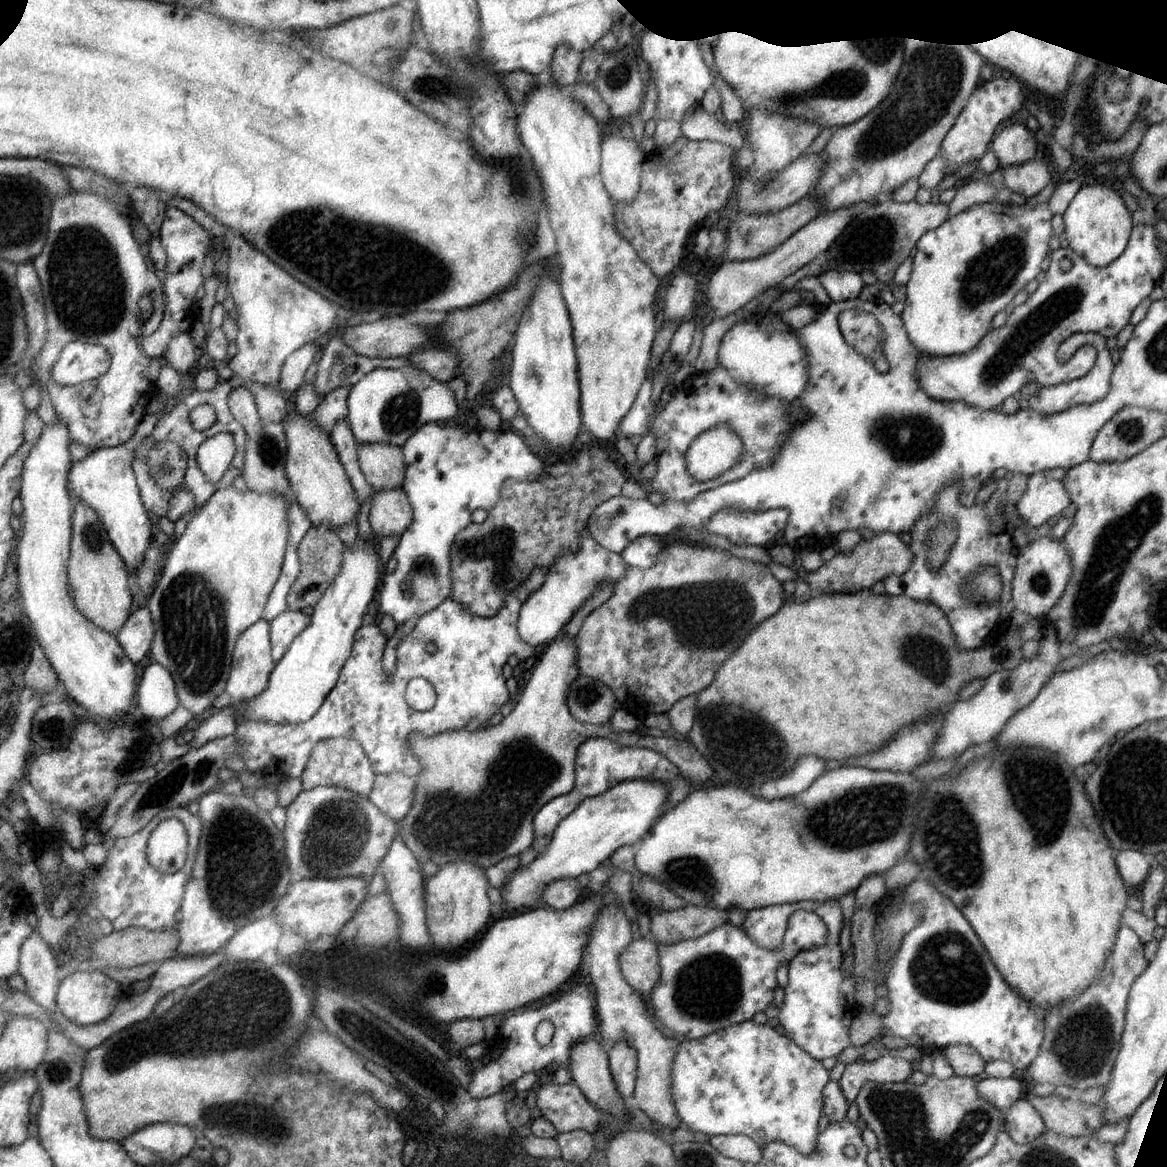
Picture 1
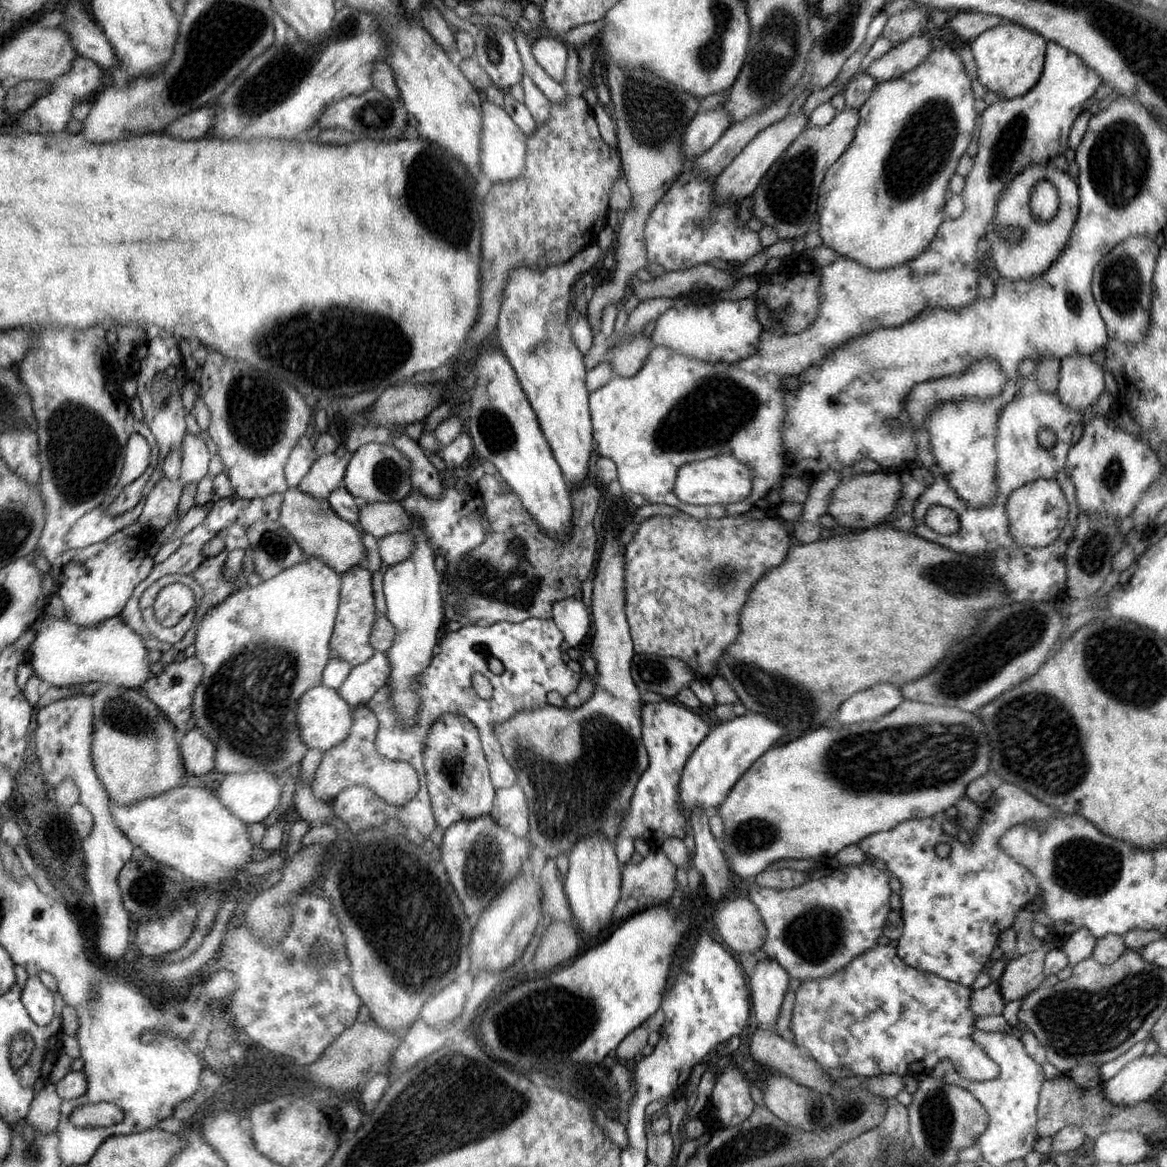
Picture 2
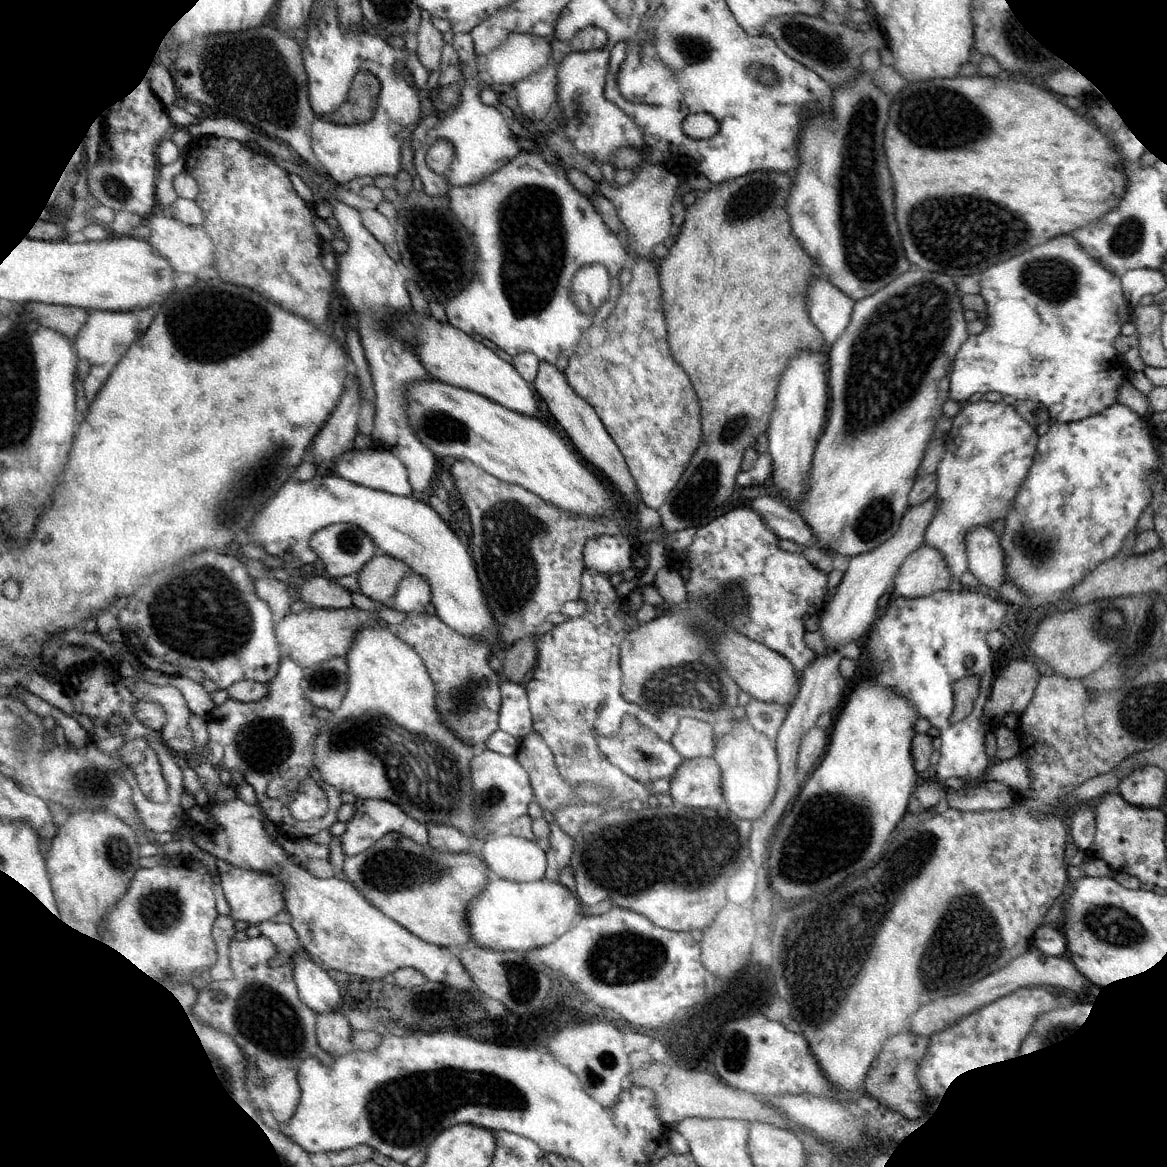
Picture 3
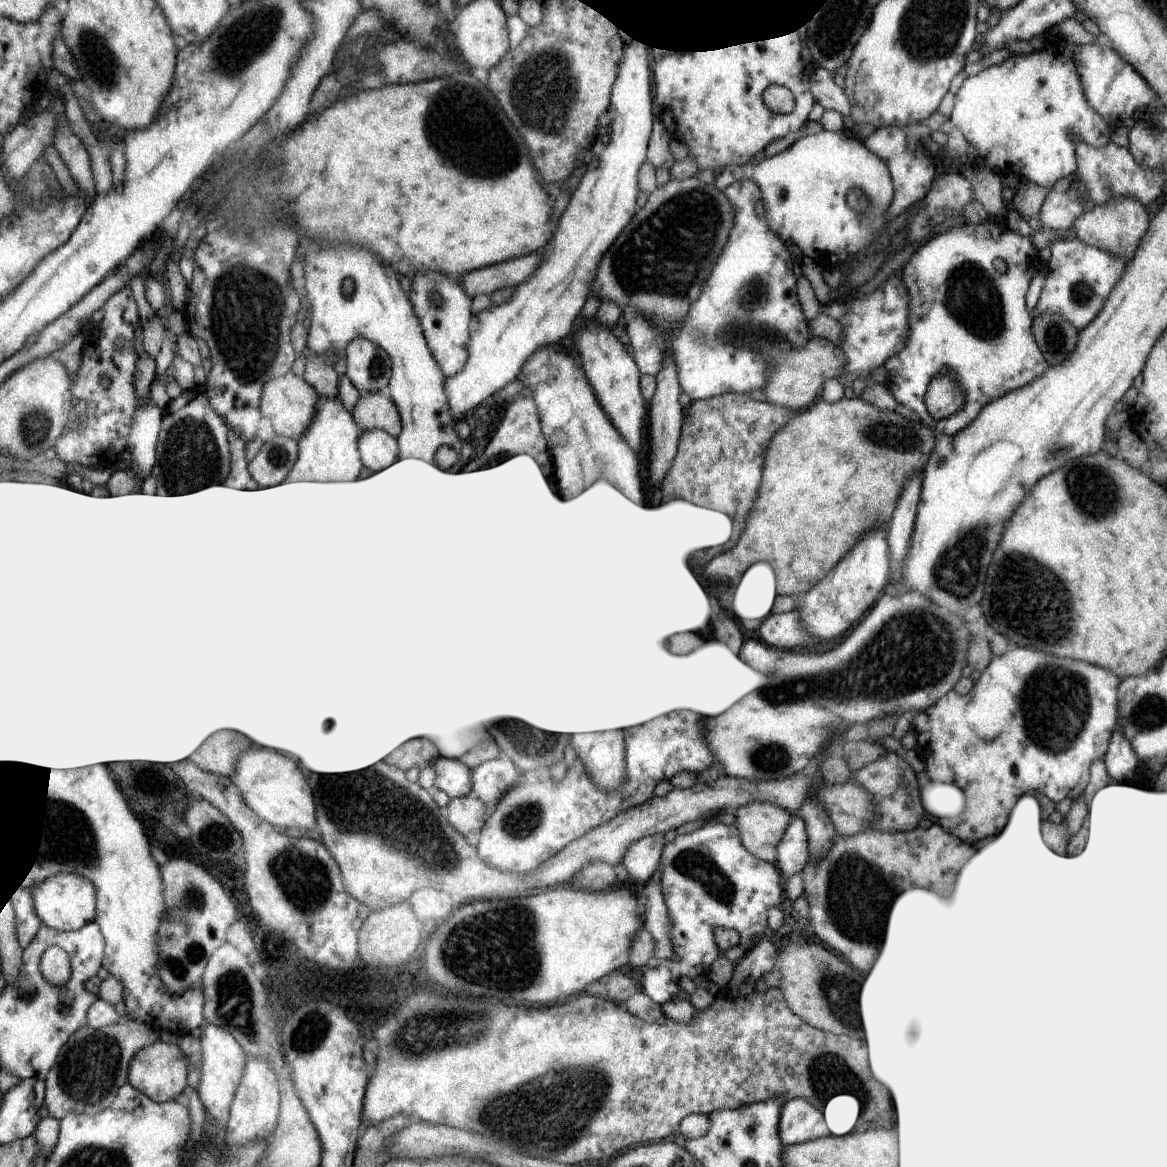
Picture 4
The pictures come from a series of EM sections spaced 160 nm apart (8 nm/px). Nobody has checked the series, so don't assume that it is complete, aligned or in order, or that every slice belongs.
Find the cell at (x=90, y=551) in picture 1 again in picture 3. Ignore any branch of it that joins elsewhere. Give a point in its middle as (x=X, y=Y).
(x=428, y=889)

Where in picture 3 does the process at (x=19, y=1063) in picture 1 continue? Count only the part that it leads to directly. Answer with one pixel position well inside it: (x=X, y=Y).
(x=720, y=1144)

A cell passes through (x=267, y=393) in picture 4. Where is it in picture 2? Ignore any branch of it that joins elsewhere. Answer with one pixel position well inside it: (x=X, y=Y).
(x=330, y=538)

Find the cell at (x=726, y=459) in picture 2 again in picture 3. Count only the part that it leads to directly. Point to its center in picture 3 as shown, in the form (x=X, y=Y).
(x=588, y=288)

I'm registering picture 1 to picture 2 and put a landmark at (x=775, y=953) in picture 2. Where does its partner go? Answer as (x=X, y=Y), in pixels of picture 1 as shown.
(x=647, y=993)

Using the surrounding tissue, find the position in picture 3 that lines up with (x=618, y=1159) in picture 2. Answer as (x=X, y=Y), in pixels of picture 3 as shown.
(x=1004, y=837)

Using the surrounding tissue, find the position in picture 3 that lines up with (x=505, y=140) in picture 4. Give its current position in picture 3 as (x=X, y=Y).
(x=255, y=292)

